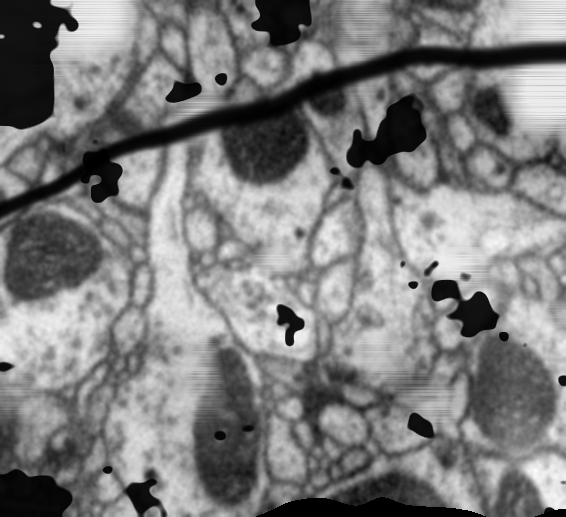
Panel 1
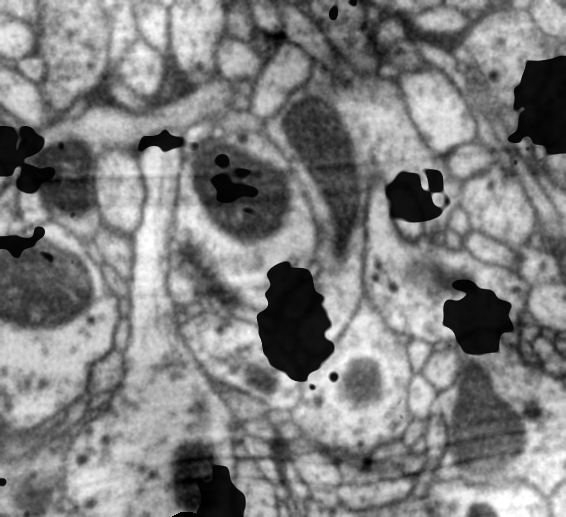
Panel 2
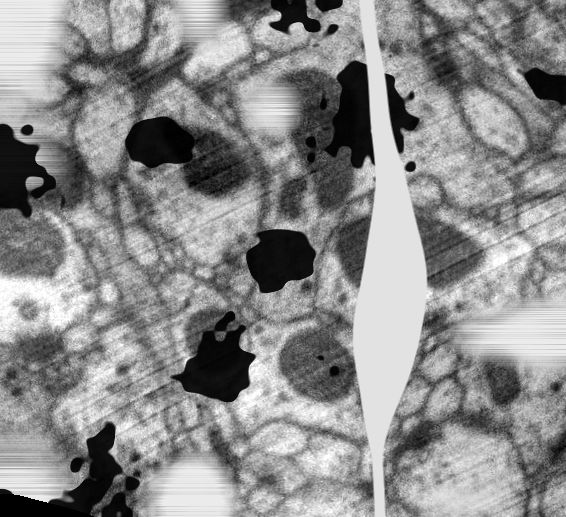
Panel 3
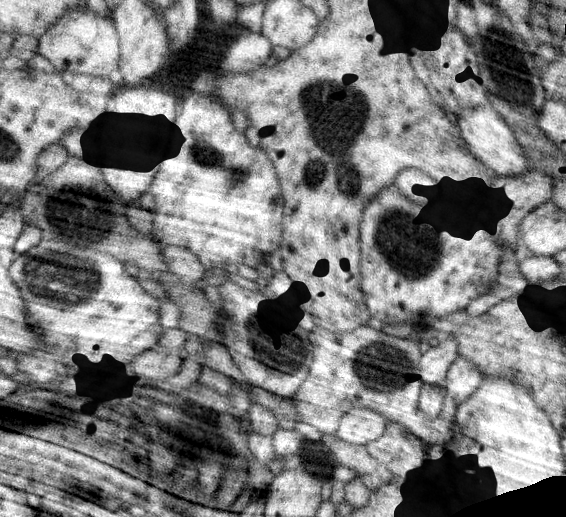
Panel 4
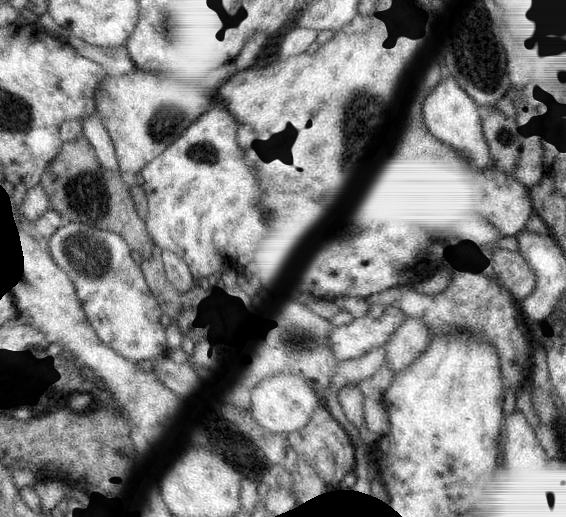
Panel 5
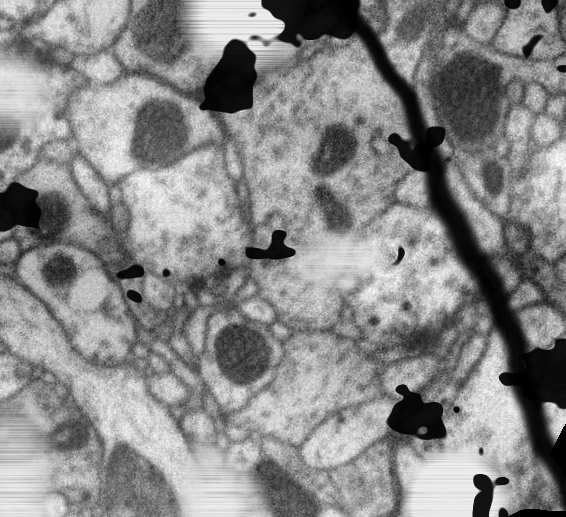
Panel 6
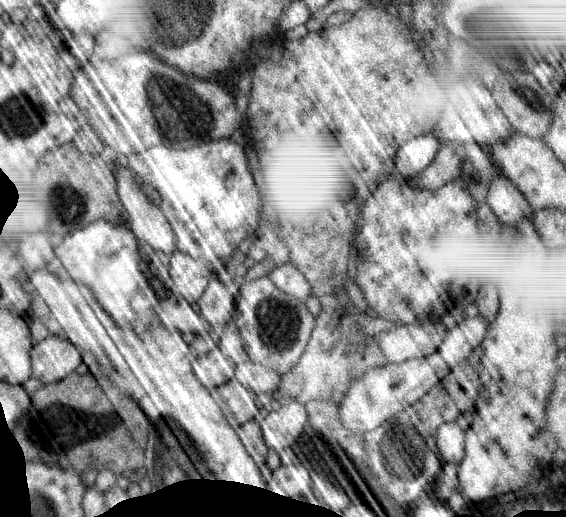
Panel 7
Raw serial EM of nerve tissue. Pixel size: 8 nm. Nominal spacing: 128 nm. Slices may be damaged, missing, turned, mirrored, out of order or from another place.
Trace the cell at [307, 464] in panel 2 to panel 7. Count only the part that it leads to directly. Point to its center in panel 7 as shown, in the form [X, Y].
[385, 391]

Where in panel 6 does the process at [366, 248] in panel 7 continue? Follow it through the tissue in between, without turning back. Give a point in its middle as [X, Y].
[420, 265]

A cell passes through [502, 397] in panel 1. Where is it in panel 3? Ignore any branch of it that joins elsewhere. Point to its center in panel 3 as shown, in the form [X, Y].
[518, 372]

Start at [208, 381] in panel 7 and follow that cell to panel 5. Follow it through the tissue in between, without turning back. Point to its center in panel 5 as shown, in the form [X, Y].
[184, 381]

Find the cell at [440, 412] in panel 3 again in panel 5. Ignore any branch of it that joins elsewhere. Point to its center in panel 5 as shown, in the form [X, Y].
[408, 345]

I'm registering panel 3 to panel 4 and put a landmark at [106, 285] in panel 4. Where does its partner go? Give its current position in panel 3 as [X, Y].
[60, 255]

